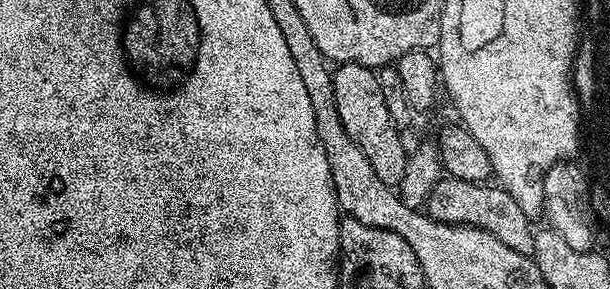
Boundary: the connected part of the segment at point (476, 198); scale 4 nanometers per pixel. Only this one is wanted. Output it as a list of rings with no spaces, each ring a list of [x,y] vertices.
[[[451,177],[441,178],[434,185],[426,204],[427,214],[431,215],[437,223],[462,223],[466,227],[477,227],[488,231],[502,241],[502,245],[510,245],[518,253],[531,256],[536,240],[536,231],[532,227],[533,220],[510,197],[510,193],[499,185],[488,187],[487,182],[471,183]]]

